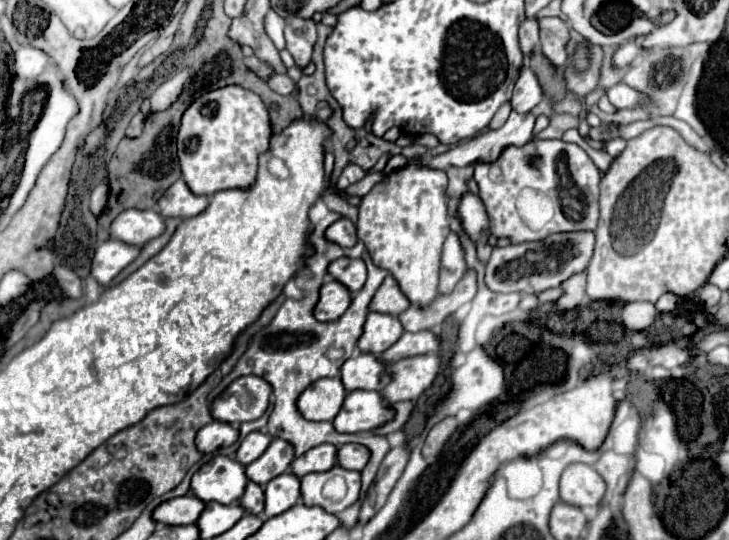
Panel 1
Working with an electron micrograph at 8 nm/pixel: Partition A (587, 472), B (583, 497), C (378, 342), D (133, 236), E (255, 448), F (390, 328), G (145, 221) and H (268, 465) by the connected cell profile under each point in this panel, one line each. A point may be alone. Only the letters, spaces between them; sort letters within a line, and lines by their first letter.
A B
C F
D G
E
H

